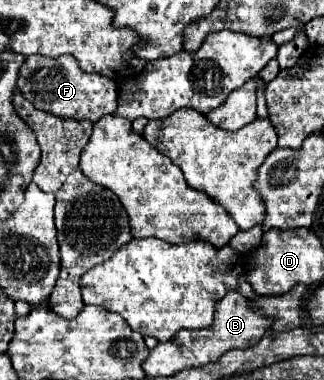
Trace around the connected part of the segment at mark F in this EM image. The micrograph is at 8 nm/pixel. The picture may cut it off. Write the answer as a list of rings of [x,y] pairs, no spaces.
[[[27,56],[21,70],[17,88],[35,108],[51,112],[63,120],[91,120],[97,122],[105,114],[117,110],[117,84],[99,74],[85,74],[73,56]]]

